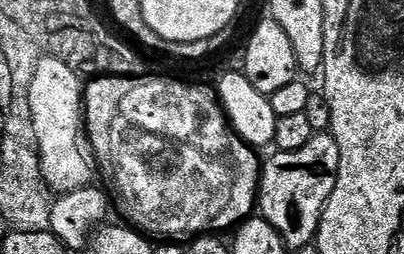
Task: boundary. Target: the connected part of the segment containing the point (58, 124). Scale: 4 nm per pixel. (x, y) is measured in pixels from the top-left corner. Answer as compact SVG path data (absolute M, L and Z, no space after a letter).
M42 56L31 80L28 102L33 109L35 132L38 136L37 154L41 161L45 182L57 192L66 192L90 185L95 178L95 155L89 145L89 135L83 129L83 78L76 74L63 60Z

